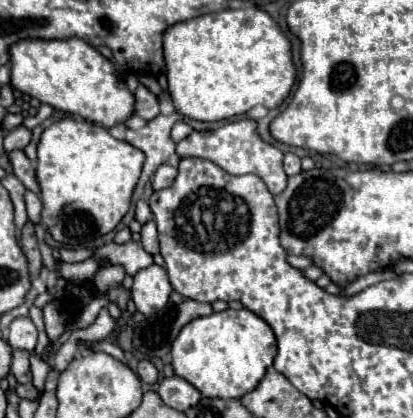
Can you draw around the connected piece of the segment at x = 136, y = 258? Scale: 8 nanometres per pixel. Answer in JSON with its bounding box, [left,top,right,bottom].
[97,242,153,274]

